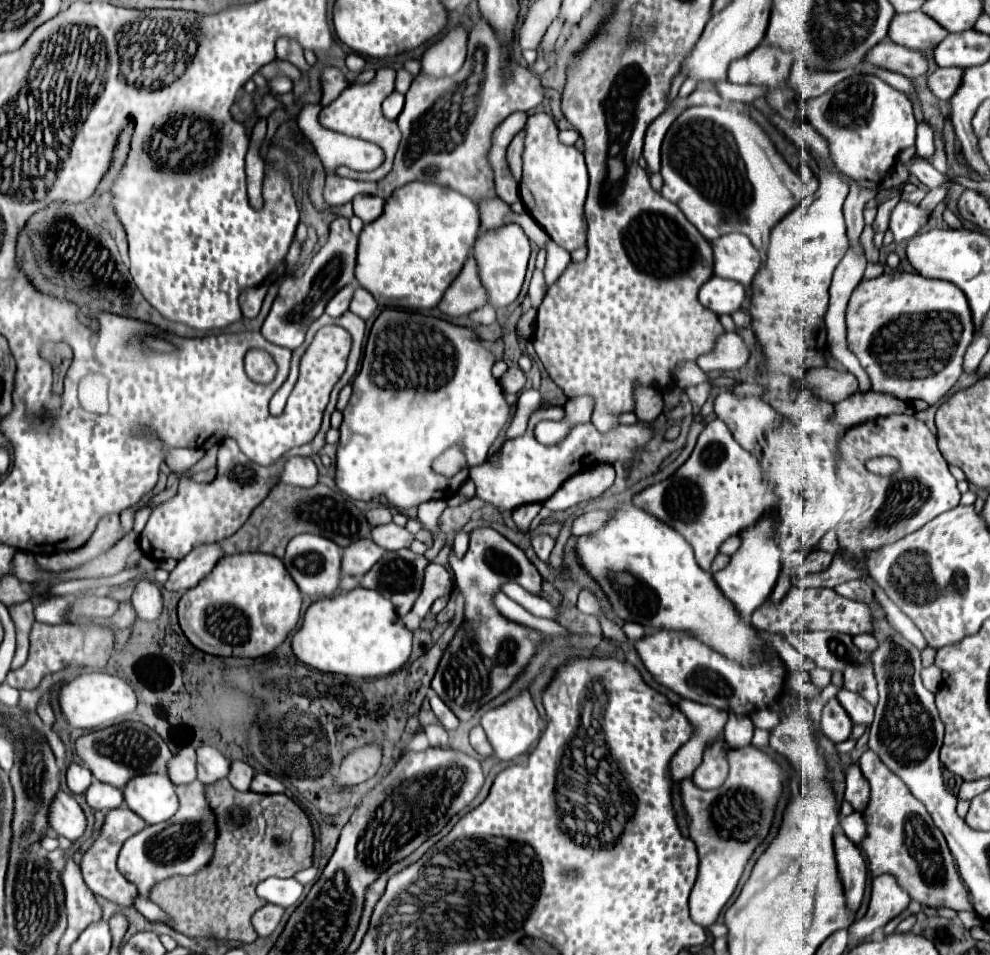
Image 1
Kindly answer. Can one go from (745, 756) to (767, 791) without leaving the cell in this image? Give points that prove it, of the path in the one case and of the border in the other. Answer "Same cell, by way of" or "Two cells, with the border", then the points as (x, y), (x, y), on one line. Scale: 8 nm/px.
Same cell, by way of (754, 773)

